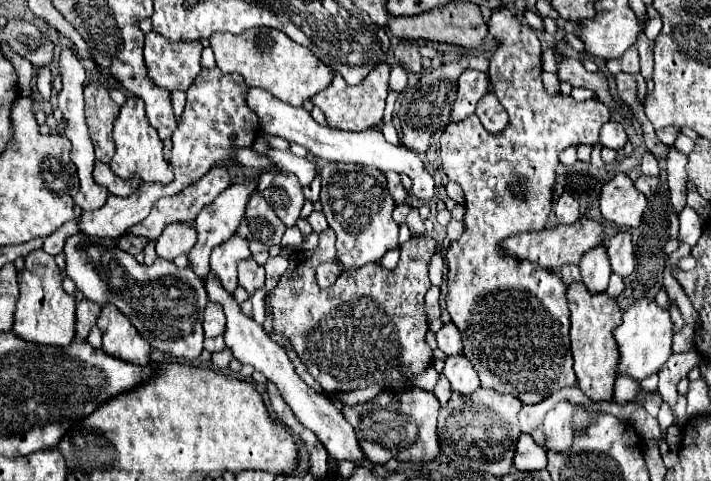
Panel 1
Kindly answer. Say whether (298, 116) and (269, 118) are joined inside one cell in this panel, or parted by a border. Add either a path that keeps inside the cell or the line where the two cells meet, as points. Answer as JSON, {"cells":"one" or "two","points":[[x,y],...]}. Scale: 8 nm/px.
{"cells":"one","points":[[264,123]]}

